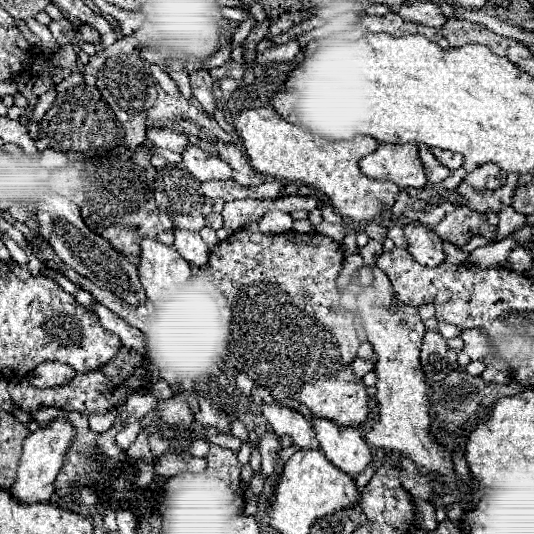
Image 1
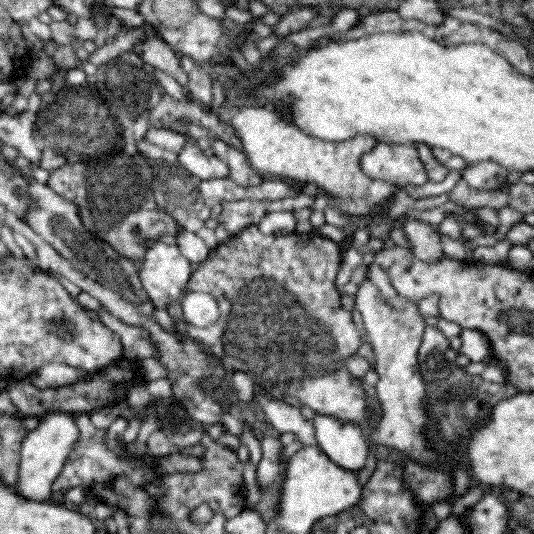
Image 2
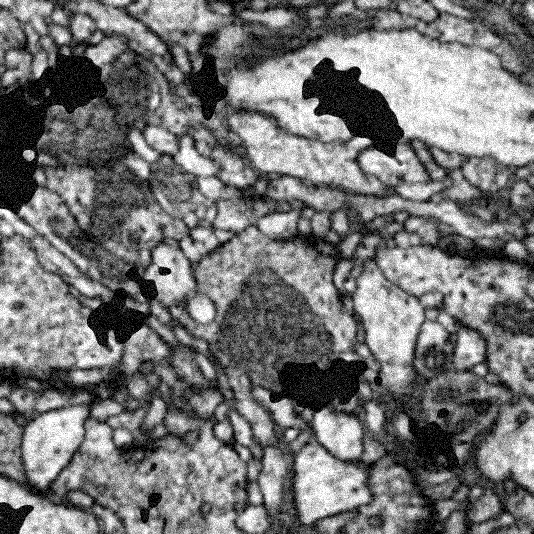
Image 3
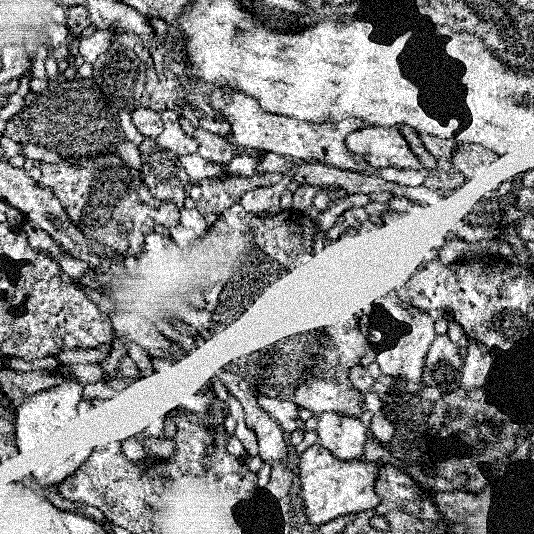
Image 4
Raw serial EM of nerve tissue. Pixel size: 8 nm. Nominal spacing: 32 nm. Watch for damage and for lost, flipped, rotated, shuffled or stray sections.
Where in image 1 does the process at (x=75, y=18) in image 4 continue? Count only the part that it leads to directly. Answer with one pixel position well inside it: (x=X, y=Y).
(x=89, y=34)

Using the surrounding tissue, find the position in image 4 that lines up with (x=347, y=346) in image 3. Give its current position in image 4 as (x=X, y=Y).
(x=359, y=364)

